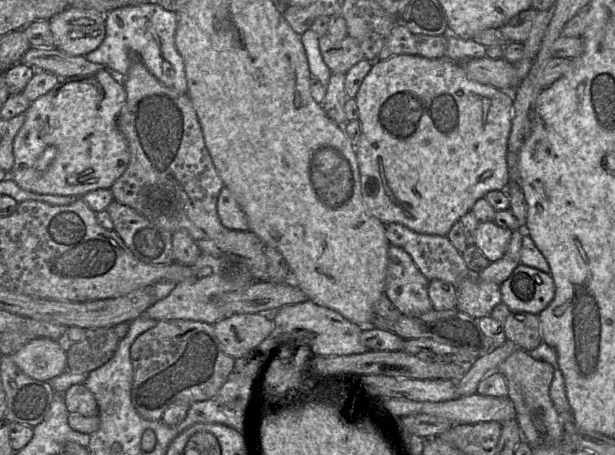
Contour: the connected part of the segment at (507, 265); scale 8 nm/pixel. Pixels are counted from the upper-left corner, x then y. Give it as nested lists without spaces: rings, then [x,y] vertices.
[[[520,228],[512,232],[512,237],[508,249],[504,256],[494,262],[490,262],[487,268],[474,274],[482,281],[494,282],[501,285],[514,271],[520,261],[520,253],[522,247],[522,238],[524,228]]]

